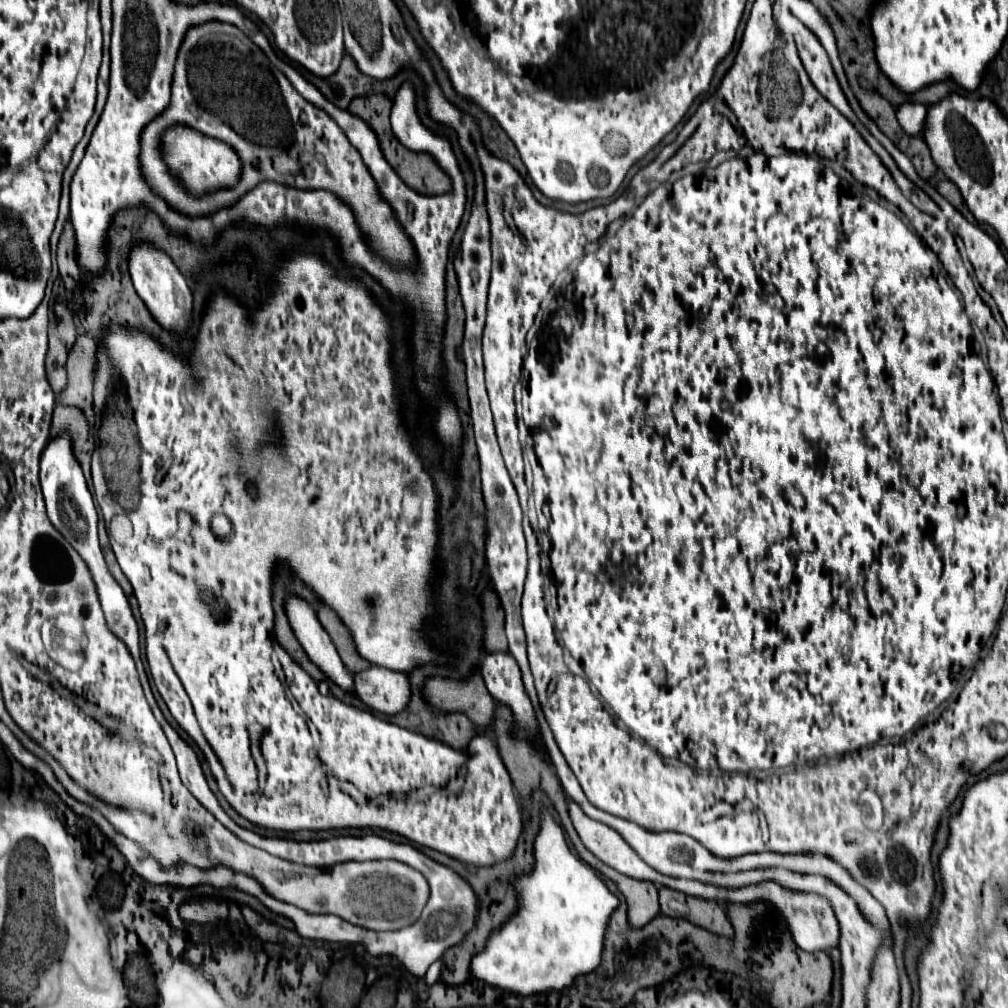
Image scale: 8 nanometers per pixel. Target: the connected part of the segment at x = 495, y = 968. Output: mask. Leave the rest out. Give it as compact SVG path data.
M550 815L542 817L534 857L534 871L516 881L520 909L488 937L484 951L472 959L476 979L520 995L560 991L572 985L576 975L596 969L608 917L618 907L618 899L592 867L570 851L562 829Z

